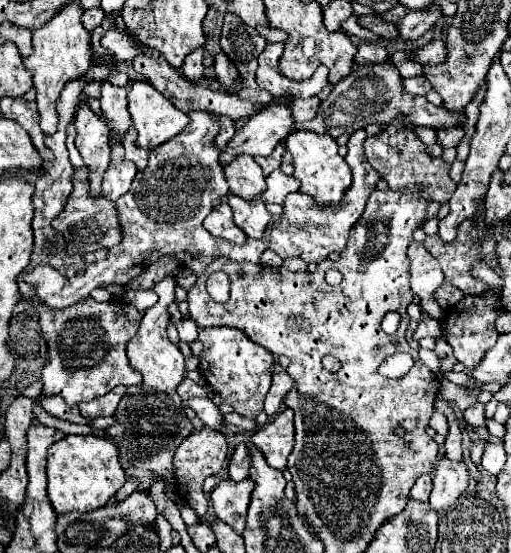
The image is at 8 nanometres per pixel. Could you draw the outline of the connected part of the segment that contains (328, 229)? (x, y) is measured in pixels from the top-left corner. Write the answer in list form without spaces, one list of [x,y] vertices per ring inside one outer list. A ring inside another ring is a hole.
[[[357,130],[357,132],[351,134],[351,138],[347,142],[349,152],[345,156],[345,162],[349,164],[349,168],[353,172],[353,184],[351,184],[351,188],[347,192],[347,200],[343,204],[337,204],[335,208],[319,208],[315,204],[315,200],[309,200],[309,196],[303,196],[301,192],[293,192],[291,196],[287,196],[287,200],[283,204],[285,212],[273,224],[271,234],[269,234],[269,248],[275,254],[279,254],[283,260],[299,256],[307,264],[319,264],[319,262],[327,260],[327,256],[331,252],[341,252],[345,248],[351,226],[361,218],[365,204],[367,204],[367,198],[371,196],[377,180],[381,178],[363,154],[365,138],[367,138],[367,132]]]

